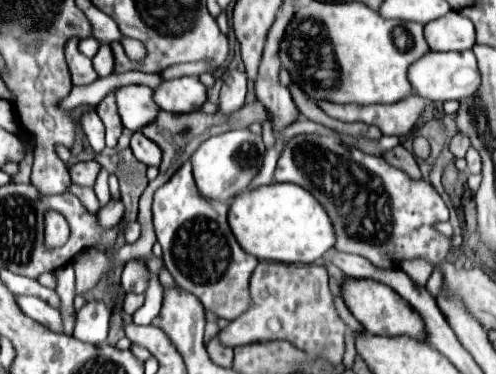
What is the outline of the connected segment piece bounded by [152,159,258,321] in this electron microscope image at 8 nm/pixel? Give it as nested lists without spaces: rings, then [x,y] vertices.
[[[190,159],[154,193],[152,203],[156,237],[164,251],[164,265],[172,273],[174,281],[182,285],[182,289],[194,293],[216,317],[232,321],[244,313],[250,303],[248,281],[258,259],[238,245],[228,225],[228,209],[228,203],[200,195],[194,183]]]

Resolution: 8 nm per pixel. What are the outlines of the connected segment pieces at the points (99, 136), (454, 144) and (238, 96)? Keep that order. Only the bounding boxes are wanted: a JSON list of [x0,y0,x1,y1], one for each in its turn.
[[80,111,104,153],[450,133,472,157],[218,71,246,113]]

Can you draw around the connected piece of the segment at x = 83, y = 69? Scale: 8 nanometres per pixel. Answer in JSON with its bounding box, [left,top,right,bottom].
[66,39,98,85]

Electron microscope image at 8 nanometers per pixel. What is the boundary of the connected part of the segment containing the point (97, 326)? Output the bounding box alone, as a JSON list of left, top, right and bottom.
[74,301,110,347]

